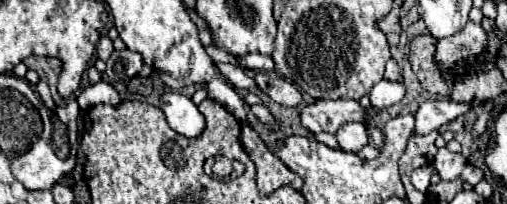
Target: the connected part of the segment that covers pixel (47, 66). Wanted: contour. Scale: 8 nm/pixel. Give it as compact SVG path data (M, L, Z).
M33 55L33 57L27 57L23 63L25 63L29 69L35 69L40 79L48 83L55 104L59 105L59 103L62 103L62 98L56 87L62 70L62 62L58 58Z

